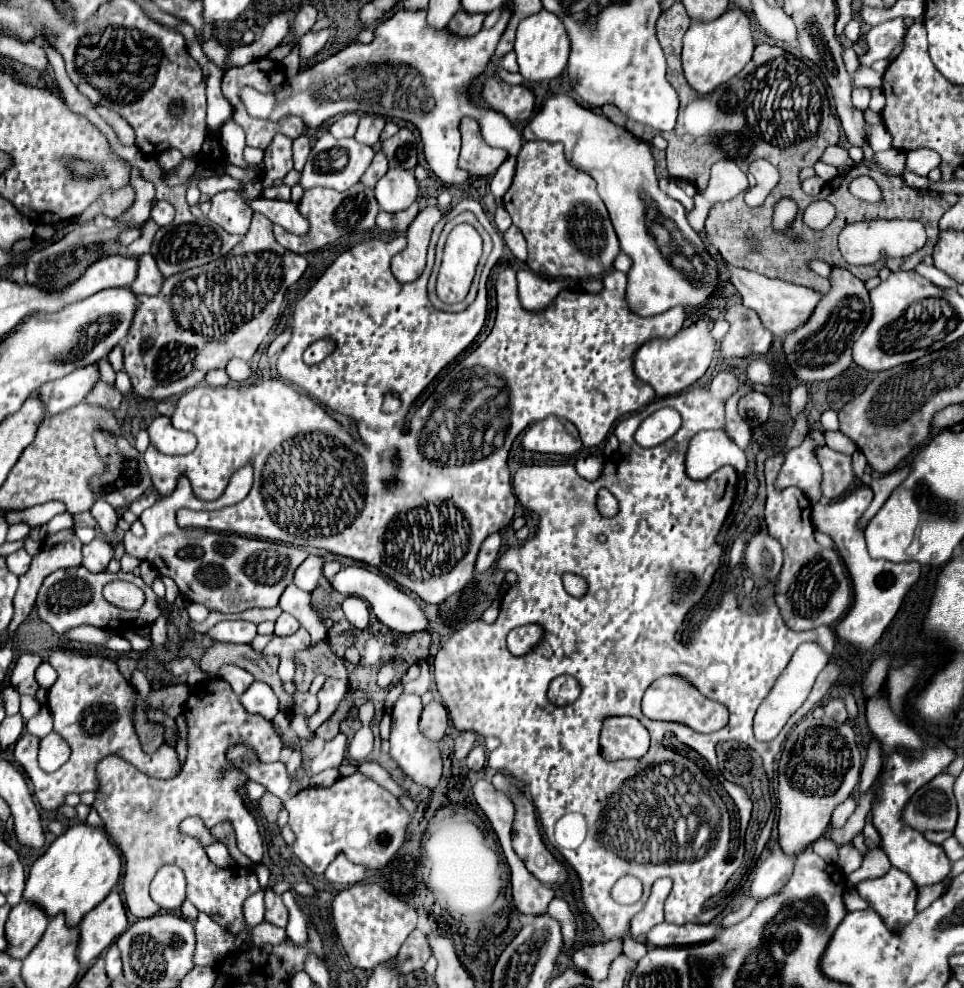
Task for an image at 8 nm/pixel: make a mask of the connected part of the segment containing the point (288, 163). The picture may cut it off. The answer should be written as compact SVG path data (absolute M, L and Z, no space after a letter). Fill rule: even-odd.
M275 137L275 141L265 149L265 159L263 159L263 175L261 175L261 195L267 187L273 187L273 181L283 179L289 171L293 169L293 159L291 159L291 139L289 137Z

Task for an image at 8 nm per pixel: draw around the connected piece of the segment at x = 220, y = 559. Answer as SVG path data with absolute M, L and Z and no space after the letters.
M247 465L237 471L225 493L211 503L195 499L187 477L178 479L173 493L160 497L153 507L141 513L141 523L145 527L143 537L135 537L131 531L125 533L125 551L141 561L149 561L159 575L171 577L181 589L183 597L195 603L203 603L207 609L223 613L239 613L251 607L275 607L285 587L293 583L297 567L307 559L307 551L299 547L289 547L283 543L273 543L265 539L251 539L235 533L215 533L205 529L179 529L176 512L181 509L193 511L217 511L243 501L253 487L253 469Z

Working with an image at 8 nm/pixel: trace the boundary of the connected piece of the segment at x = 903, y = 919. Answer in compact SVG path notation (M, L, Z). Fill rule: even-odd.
M895 867L883 877L861 881L855 889L857 895L883 917L893 933L901 933L901 929L917 915L917 887L907 873Z

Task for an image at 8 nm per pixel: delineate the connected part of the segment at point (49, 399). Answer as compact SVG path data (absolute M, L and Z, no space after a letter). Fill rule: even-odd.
M85 365L75 369L67 377L43 385L37 393L43 397L47 405L47 413L57 415L73 405L79 405L89 395L89 391L99 383L99 379L101 379L99 367Z

